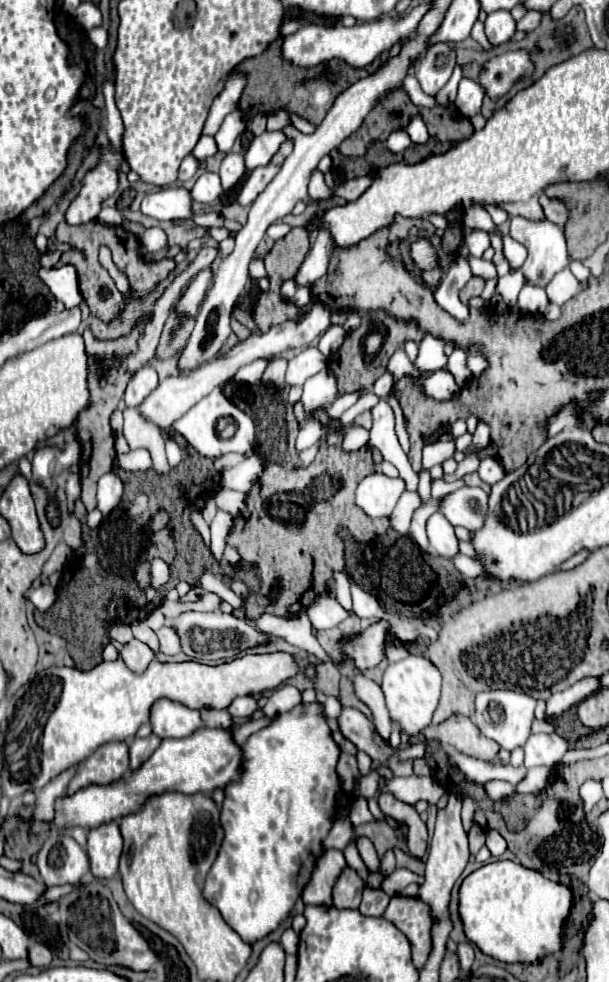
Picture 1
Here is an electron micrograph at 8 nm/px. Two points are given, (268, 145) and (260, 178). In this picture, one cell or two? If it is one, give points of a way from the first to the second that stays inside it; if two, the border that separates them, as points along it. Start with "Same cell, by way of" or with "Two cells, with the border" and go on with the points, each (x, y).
Two cells, with the border (248, 172), (256, 168), (269, 166), (271, 159), (274, 159), (274, 156), (279, 152), (279, 147), (284, 142), (293, 141)

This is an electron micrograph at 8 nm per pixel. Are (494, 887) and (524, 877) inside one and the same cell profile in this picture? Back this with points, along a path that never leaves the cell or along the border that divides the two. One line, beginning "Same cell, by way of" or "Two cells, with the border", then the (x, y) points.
Same cell, by way of (510, 884)

